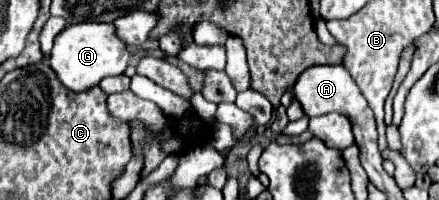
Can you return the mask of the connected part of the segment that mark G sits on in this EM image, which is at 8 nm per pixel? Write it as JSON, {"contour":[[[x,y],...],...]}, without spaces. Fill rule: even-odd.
{"contour":[[[77,23],[65,27],[53,43],[49,55],[49,67],[55,71],[57,79],[69,91],[81,93],[95,87],[101,79],[111,75],[121,75],[129,65],[131,53],[125,43],[115,39],[115,27],[111,23]]]}

